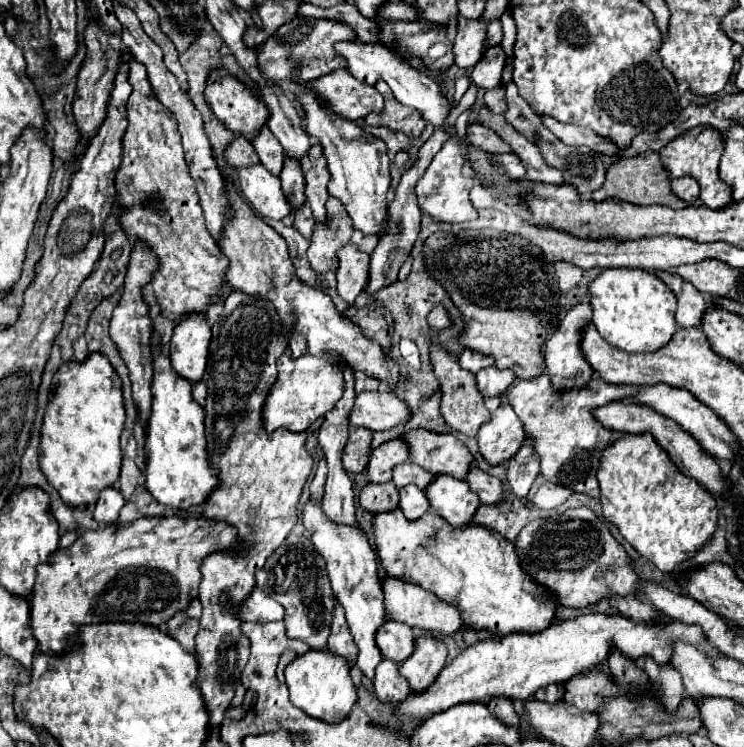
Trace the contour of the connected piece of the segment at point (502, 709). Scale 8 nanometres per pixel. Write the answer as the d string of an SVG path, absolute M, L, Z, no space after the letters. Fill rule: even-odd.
M492 697L488 703L492 715L498 715L498 719L502 719L502 723L518 723L520 715L514 711L512 699L506 697Z

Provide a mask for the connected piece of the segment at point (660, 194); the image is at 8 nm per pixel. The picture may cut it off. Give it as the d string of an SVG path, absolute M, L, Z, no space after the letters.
M646 151L646 155L638 155L638 157L630 157L630 159L618 159L608 167L606 173L606 183L592 193L594 201L604 201L604 199L620 199L620 201L628 201L634 205L666 205L672 209L682 209L686 207L686 203L682 203L676 195L672 195L670 191L670 179L666 169L660 163L660 155L656 151Z

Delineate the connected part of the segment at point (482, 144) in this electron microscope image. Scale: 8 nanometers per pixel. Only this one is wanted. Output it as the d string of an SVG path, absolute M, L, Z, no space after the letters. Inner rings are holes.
M478 123L468 125L466 139L470 139L470 143L474 143L474 147L488 151L488 153L508 153L510 151L510 147L504 141L500 141L500 137L494 131L490 131Z

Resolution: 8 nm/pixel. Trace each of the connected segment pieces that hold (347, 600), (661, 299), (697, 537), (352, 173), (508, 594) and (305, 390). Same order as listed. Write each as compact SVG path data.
M308 499L304 503L302 523L304 523L306 531L310 531L314 549L324 557L326 571L328 571L336 601L346 611L346 621L348 621L350 633L354 637L354 643L360 649L356 665L368 679L374 679L374 669L382 661L380 649L374 643L374 633L386 621L386 613L384 613L382 585L380 585L380 577L378 577L378 561L376 561L376 555L368 543L368 535L360 525L338 525L338 523L334 525L334 521L328 519L326 513L322 511L322 503L314 501L314 499Z
M604 269L588 285L588 291L592 323L610 345L628 353L644 353L656 351L672 339L676 331L676 299L658 275L642 269Z
M650 433L622 435L618 441L610 443L600 455L600 467L596 473L600 483L600 501L606 521L614 523L624 539L650 563L654 563L662 573L674 573L674 569L696 555L700 547L710 539L718 525L718 501L702 483L678 471L676 463L666 455L666 451L654 441Z
M302 83L298 85L300 87L296 89L296 97L300 99L306 111L306 133L320 139L324 155L328 159L328 171L332 175L332 181L328 183L330 195L342 201L342 205L354 221L354 229L358 229L364 235L382 235L388 221L386 193L390 189L390 161L386 155L384 141L370 137L354 121L346 121L334 115L330 107L324 107L322 101L316 99L314 93L306 93L302 89Z
M400 509L374 517L376 551L388 575L406 579L458 607L468 629L490 631L494 637L510 633L538 633L556 619L556 599L522 571L514 543L482 525L454 527L436 513L416 521L404 519Z
M310 353L302 355L300 359L290 359L288 355L282 355L278 359L278 379L272 385L262 409L264 429L268 433L280 427L288 431L306 431L316 419L320 419L336 405L336 401L342 397L342 391L342 367L332 359L312 357Z

